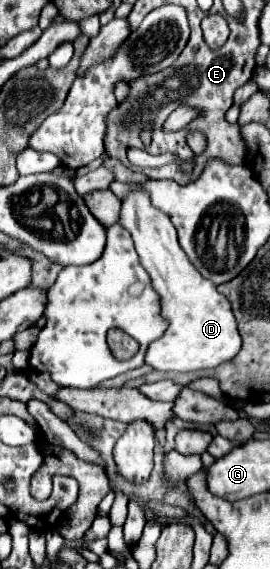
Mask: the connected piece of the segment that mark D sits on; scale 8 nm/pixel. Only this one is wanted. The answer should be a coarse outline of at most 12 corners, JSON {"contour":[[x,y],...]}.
{"contour":[[145,192],[121,220],[161,298],[165,334],[145,364],[209,370],[241,336],[229,300],[203,278]]}

